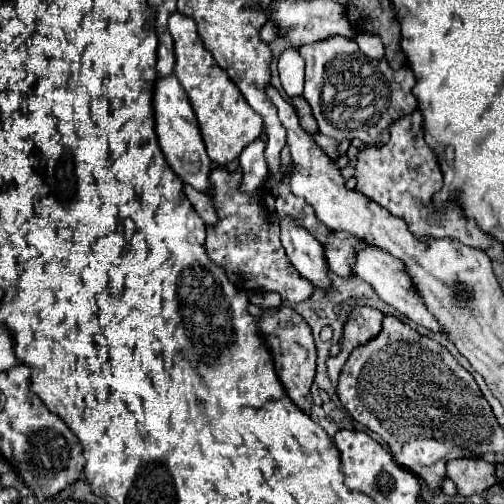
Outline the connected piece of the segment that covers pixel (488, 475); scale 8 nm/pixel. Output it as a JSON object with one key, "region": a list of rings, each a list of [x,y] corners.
{"region":[[[455,459],[447,463],[447,477],[457,485],[459,495],[479,495],[497,483],[495,465],[485,459]]]}

